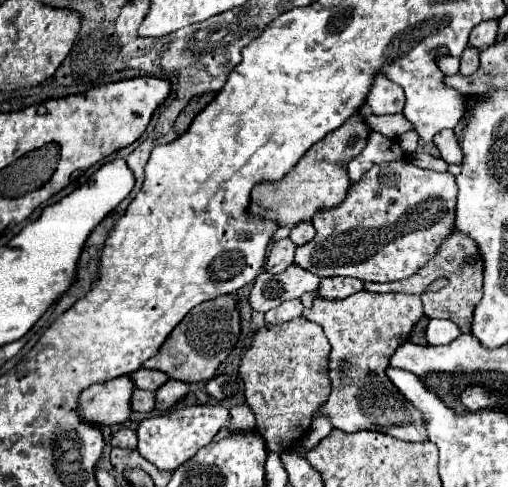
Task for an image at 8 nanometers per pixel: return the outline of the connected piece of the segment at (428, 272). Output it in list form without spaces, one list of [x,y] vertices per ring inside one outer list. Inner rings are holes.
[[[453,231],[443,245],[439,247],[437,255],[421,267],[415,275],[411,275],[405,281],[395,281],[395,283],[365,283],[365,289],[371,293],[409,293],[409,295],[419,295],[423,301],[423,311],[427,317],[441,317],[453,321],[463,333],[471,331],[471,321],[473,321],[473,309],[481,301],[483,293],[483,259],[477,243],[469,239],[469,235],[461,231]],[[437,277],[445,277],[449,283],[439,289],[439,291],[425,291]]]

